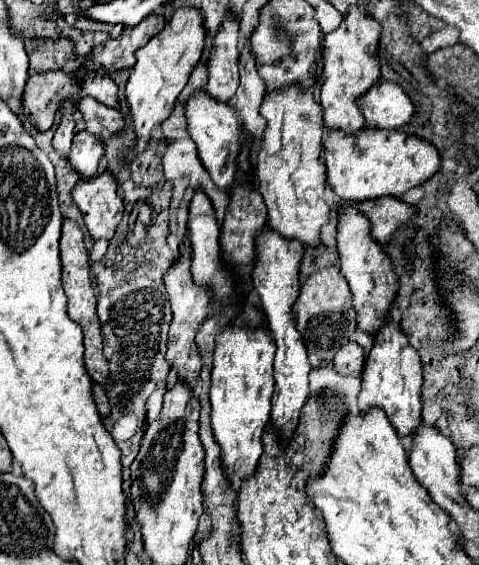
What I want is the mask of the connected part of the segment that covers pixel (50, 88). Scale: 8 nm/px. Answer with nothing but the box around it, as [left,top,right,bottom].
[22,70,80,132]

